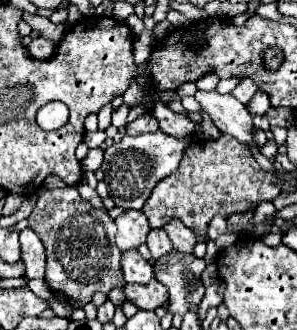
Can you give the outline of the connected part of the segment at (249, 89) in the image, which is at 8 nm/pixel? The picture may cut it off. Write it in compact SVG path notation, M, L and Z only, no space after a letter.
M243 78L239 84L237 84L237 88L231 92L239 102L243 102L243 104L249 104L249 100L253 98L253 94L257 92L257 82L255 80L251 80L251 78Z

